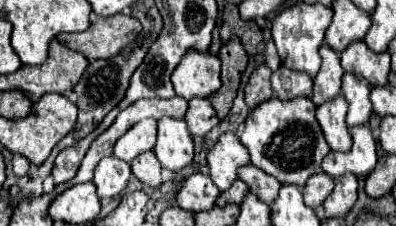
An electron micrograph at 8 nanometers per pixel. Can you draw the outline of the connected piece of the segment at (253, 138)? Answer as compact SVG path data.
M273 96L261 102L255 110L249 112L241 142L249 150L251 162L257 168L275 176L281 184L291 182L295 186L303 186L311 174L321 170L321 160L331 150L315 118L315 104L311 98L303 96L293 100L281 100Z

